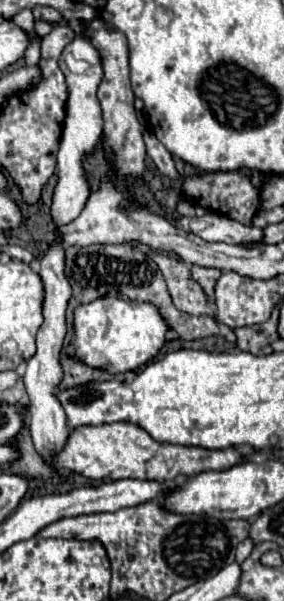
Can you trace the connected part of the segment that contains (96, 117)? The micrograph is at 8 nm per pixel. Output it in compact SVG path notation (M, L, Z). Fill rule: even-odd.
M86 32L76 34L76 38L68 44L68 48L70 48L70 54L76 56L76 60L86 60L90 64L90 68L82 74L74 74L66 68L64 62L60 66L66 76L68 102L66 102L66 120L64 120L64 130L62 130L62 142L60 142L60 150L58 150L58 168L56 168L58 184L54 188L52 208L50 208L50 214L52 214L52 220L56 226L70 224L74 218L80 216L80 212L90 196L90 182L88 182L88 176L84 170L84 158L88 154L92 154L102 140L102 112L100 112L100 104L96 98L96 88L102 80L100 52L92 46L90 36Z

